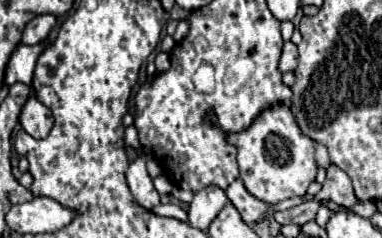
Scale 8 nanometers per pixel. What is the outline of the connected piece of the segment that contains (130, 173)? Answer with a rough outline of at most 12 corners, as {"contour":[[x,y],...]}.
{"contour":[[149,148],[129,164],[127,186],[147,210],[159,204],[145,160]]}

